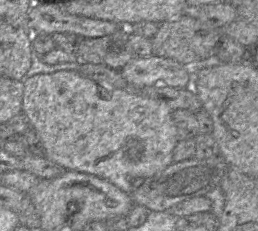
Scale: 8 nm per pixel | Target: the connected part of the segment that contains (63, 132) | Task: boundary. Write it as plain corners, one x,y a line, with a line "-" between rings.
72,70
36,74
31,77
26,77
23,80
23,84
22,113
27,117
30,127
35,130
39,136
44,148
44,156
62,166
65,170
95,175
109,181
123,192
130,194
146,178
155,175
173,163
172,153
179,141
179,135
172,119
173,110
168,108
165,104
143,95
135,89
118,89
100,86
91,79
81,75
78,71

